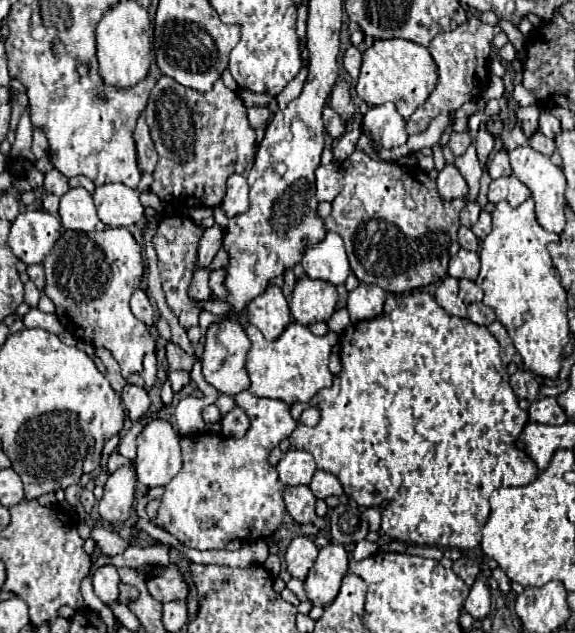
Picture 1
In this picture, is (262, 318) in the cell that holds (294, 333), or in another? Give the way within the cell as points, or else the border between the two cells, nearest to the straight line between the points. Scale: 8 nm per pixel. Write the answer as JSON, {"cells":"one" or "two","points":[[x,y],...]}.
{"cells":"two","points":[[245,322],[256,326],[263,333],[263,336],[270,341],[279,338],[285,331],[285,328],[291,323]]}

